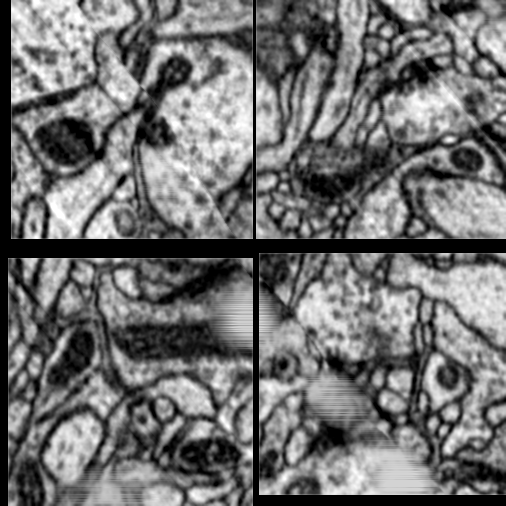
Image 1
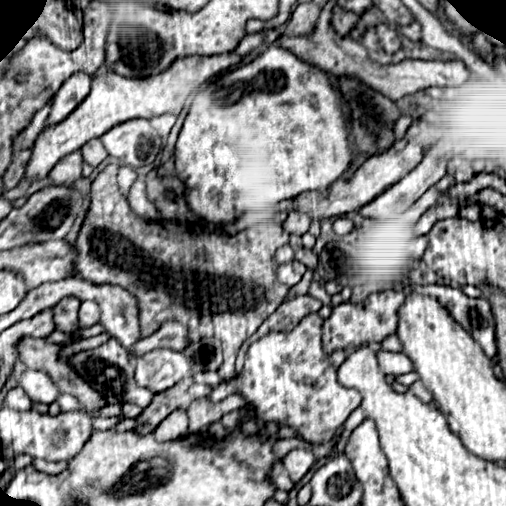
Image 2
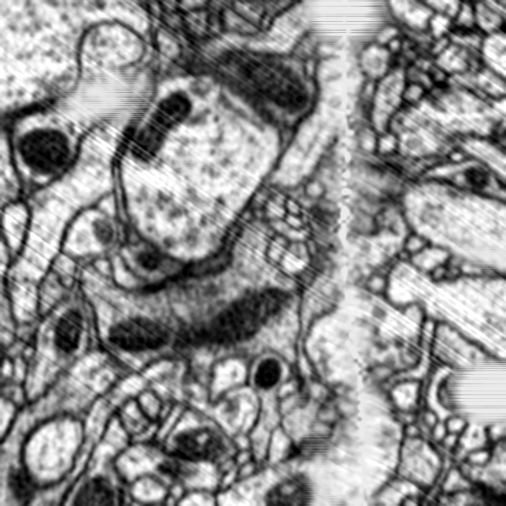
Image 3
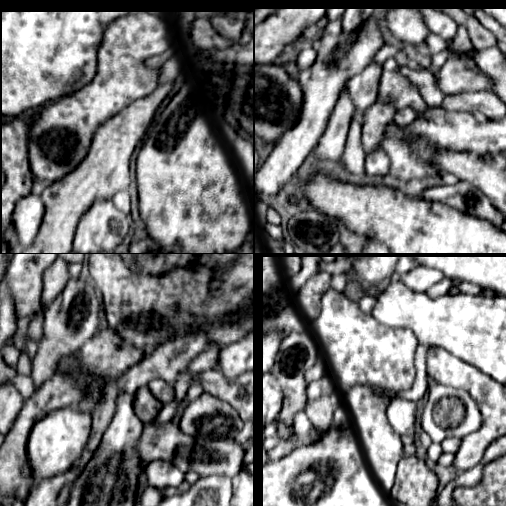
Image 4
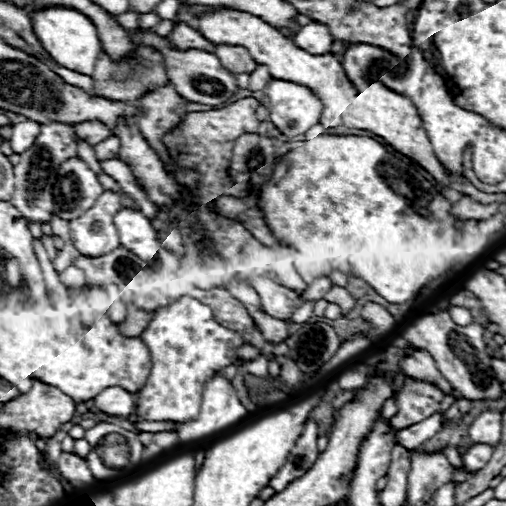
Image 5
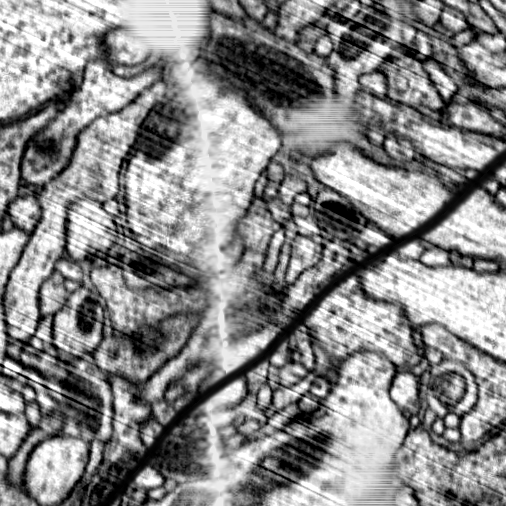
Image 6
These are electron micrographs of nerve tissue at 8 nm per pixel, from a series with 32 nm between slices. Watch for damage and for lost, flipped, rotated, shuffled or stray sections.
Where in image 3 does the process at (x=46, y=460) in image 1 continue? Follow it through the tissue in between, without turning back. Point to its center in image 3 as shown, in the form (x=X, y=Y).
(x=49, y=453)

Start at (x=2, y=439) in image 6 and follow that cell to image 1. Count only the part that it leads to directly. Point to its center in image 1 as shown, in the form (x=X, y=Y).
(x=13, y=420)

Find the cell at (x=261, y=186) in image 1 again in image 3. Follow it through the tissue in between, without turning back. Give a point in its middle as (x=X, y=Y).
(x=275, y=210)

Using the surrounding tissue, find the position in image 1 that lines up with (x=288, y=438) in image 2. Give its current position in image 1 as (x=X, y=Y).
(x=380, y=366)

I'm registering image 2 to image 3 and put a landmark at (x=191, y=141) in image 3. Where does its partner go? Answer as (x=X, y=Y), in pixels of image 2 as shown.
(x=267, y=118)

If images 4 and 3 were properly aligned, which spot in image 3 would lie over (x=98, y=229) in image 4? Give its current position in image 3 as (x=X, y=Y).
(x=86, y=233)

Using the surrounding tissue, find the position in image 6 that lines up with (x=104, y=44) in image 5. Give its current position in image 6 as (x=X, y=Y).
(x=58, y=428)

